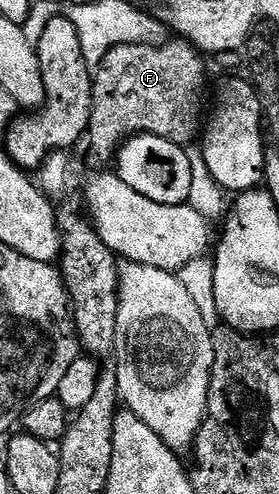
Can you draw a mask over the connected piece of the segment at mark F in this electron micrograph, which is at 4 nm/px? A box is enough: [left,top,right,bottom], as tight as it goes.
[86,41,208,160]

